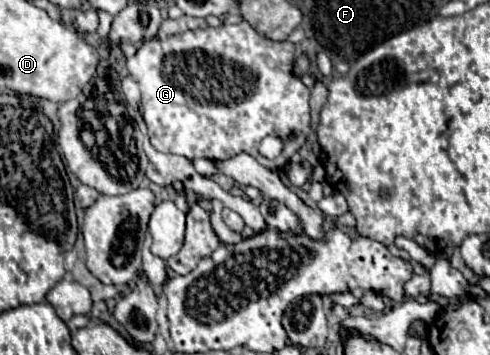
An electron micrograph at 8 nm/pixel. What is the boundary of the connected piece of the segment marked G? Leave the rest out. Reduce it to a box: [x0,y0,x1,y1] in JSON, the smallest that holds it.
[126,22,310,172]

